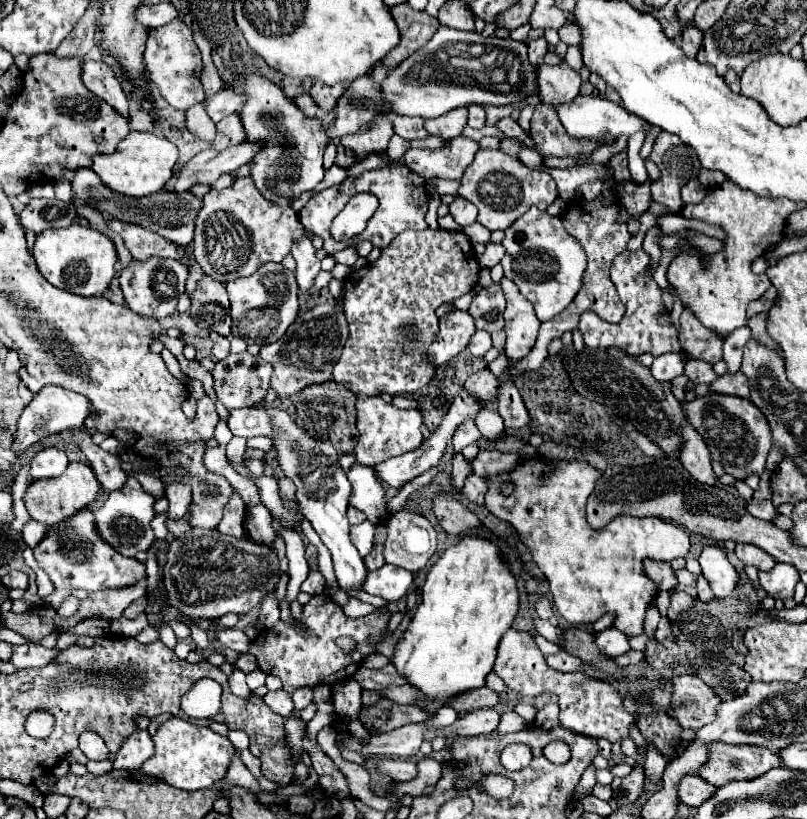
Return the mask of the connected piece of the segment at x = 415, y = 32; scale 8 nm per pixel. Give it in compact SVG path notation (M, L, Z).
M398 4L398 6L390 8L390 14L394 16L394 20L396 20L396 24L400 28L402 40L400 40L398 48L394 48L382 60L382 64L386 64L388 68L396 68L410 54L414 54L416 50L426 46L426 42L438 30L440 22L434 16L428 16L424 10L422 12L414 12L408 4Z

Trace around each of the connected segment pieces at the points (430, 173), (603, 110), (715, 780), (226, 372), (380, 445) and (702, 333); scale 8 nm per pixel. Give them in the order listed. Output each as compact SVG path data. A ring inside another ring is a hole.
M458 136L450 140L446 146L436 150L408 150L404 162L416 174L424 176L426 180L438 176L446 180L462 180L466 166L474 160L478 152L478 142Z
M578 94L578 98L574 98L574 102L564 102L554 106L554 110L558 112L560 122L564 124L564 128L568 130L568 134L572 136L586 136L586 138L598 138L604 132L610 132L612 136L632 136L638 130L646 130L646 134L650 132L650 124L640 120L634 114L628 114L626 110L622 110L620 104L614 104L602 96L582 96Z
M714 742L710 758L698 770L698 776L714 786L724 786L734 780L758 778L776 766L780 766L778 754L764 746L726 746L726 742Z
M248 352L230 354L224 360L216 362L216 366L212 370L216 398L228 410L246 408L246 406L260 406L268 394L268 388L270 388L270 374L272 374L272 366L266 360L262 360L260 356L252 356Z
M360 396L356 406L358 406L358 430L360 430L360 440L356 446L356 460L360 464L376 466L388 458L412 452L422 446L424 436L420 432L420 426L424 418L420 410L400 410L378 396L370 396L370 398Z
M684 310L680 316L682 332L680 332L680 344L682 350L698 360L704 360L708 364L716 364L722 360L722 338L714 336L712 330L706 330L690 310Z

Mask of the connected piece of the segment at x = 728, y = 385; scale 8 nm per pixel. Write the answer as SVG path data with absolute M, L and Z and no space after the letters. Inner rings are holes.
M724 374L720 378L716 378L712 384L710 384L710 392L716 392L716 394L728 394L728 396L740 396L740 398L748 398L750 394L750 388L746 384L746 378L744 374Z

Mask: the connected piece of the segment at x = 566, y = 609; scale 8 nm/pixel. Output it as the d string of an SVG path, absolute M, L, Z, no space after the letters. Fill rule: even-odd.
M542 454L520 458L514 470L488 476L486 508L520 534L534 562L548 578L556 610L570 626L586 626L614 612L614 626L628 636L638 636L642 634L646 608L656 596L656 586L644 574L642 560L686 556L690 538L686 530L660 518L616 516L604 530L592 530L586 522L586 500L600 476L602 472L588 462L546 462ZM506 482L514 486L510 496L502 494Z

